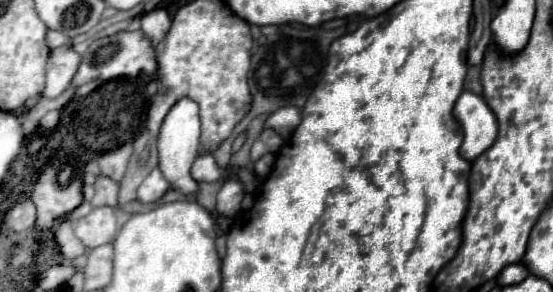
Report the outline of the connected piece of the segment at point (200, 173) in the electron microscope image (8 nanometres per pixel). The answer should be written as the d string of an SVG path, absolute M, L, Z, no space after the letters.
M201 154L191 166L191 178L197 182L215 182L227 176L227 170L219 168L211 154Z

